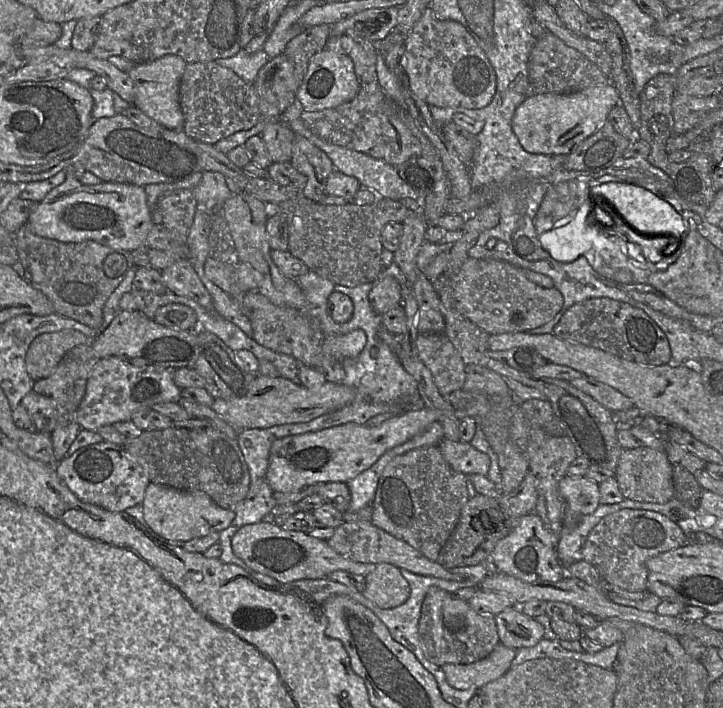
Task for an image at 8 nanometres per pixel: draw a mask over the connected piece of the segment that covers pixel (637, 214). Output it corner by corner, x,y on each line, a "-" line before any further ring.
608,182
593,189
593,194
606,203
613,203
631,223
644,232
644,235
666,235
681,242
681,236
690,231
683,217
667,201
651,191
635,184
623,182

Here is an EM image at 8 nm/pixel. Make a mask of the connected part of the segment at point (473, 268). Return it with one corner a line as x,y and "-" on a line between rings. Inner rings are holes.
468,257
459,271
450,276
457,310
475,325
489,333
526,332
539,328
551,321
562,309
564,298
555,288
543,288
530,281
522,268
509,262
494,259
477,259

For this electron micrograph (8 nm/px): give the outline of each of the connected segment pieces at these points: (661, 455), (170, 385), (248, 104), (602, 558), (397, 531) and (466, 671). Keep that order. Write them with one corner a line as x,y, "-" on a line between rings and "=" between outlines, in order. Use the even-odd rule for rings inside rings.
649,447
624,449
619,457
615,478
624,498
652,503
667,503
674,498
674,466
664,451
=
119,357
99,359
91,371
85,395
76,411
76,420
84,430
97,432
103,426
128,421
133,414
162,402
179,402
181,389
174,383
176,369
154,366
137,367
=
216,61
186,64
179,86
179,103
183,113
182,130
194,140
211,145
236,132
254,127
262,119
254,84
244,81
=
624,508
603,517
590,531
582,547
582,556
608,583
628,591
647,591
647,560
685,543
687,535
663,514
=
437,446
420,447
396,456
384,468
372,502
371,522
437,561
469,498
467,476
454,471
=
498,643
484,659
471,664
448,663
441,666
448,684
459,690
481,688
504,675
511,667
516,650

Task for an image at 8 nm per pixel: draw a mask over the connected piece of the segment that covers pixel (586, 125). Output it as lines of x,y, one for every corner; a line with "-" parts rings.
612,82
568,94
530,95
515,110
512,130
523,148
530,153
567,156
608,120
610,110
618,103
620,96

